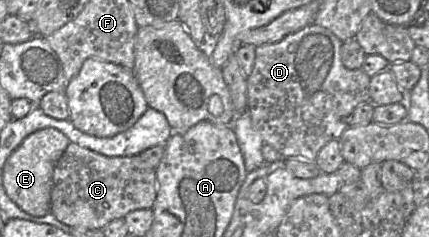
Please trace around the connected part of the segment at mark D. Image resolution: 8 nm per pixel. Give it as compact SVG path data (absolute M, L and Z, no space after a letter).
M312 23L295 33L287 35L279 42L261 45L255 48L253 70L251 74L247 76L247 107L253 127L260 133L264 142L273 146L285 159L301 158L305 161L316 161L320 150L328 142L335 139L339 140L343 132L349 127L348 117L354 109L363 103L370 102L369 86L371 77L368 76L361 68L348 69L343 65L341 61L342 43L343 42L330 30Z

